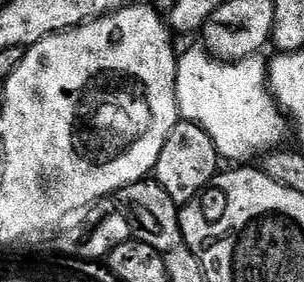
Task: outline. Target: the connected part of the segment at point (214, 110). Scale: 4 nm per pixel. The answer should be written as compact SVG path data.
M198 47L182 52L177 59L177 112L184 120L203 127L215 143L218 158L233 161L229 163L248 162L248 157L276 150L284 142L283 115L269 92L269 70L263 58L254 55L242 61L222 61Z

